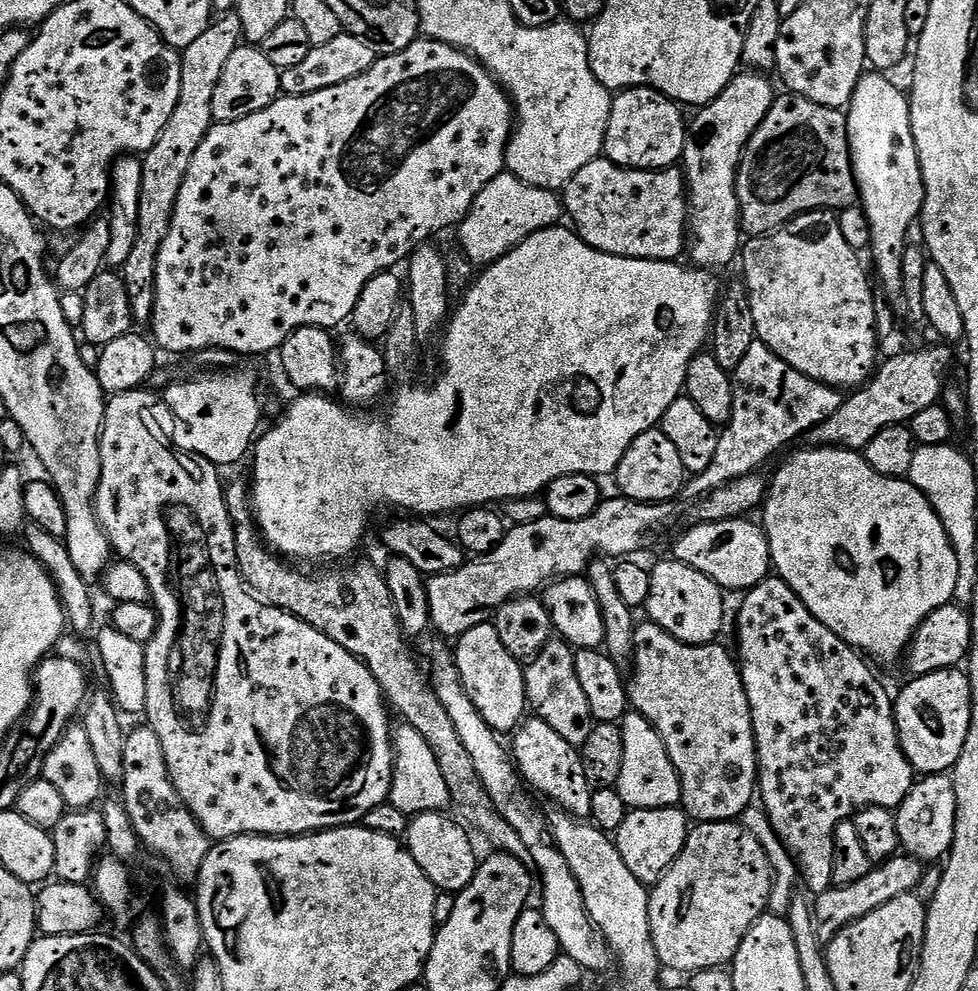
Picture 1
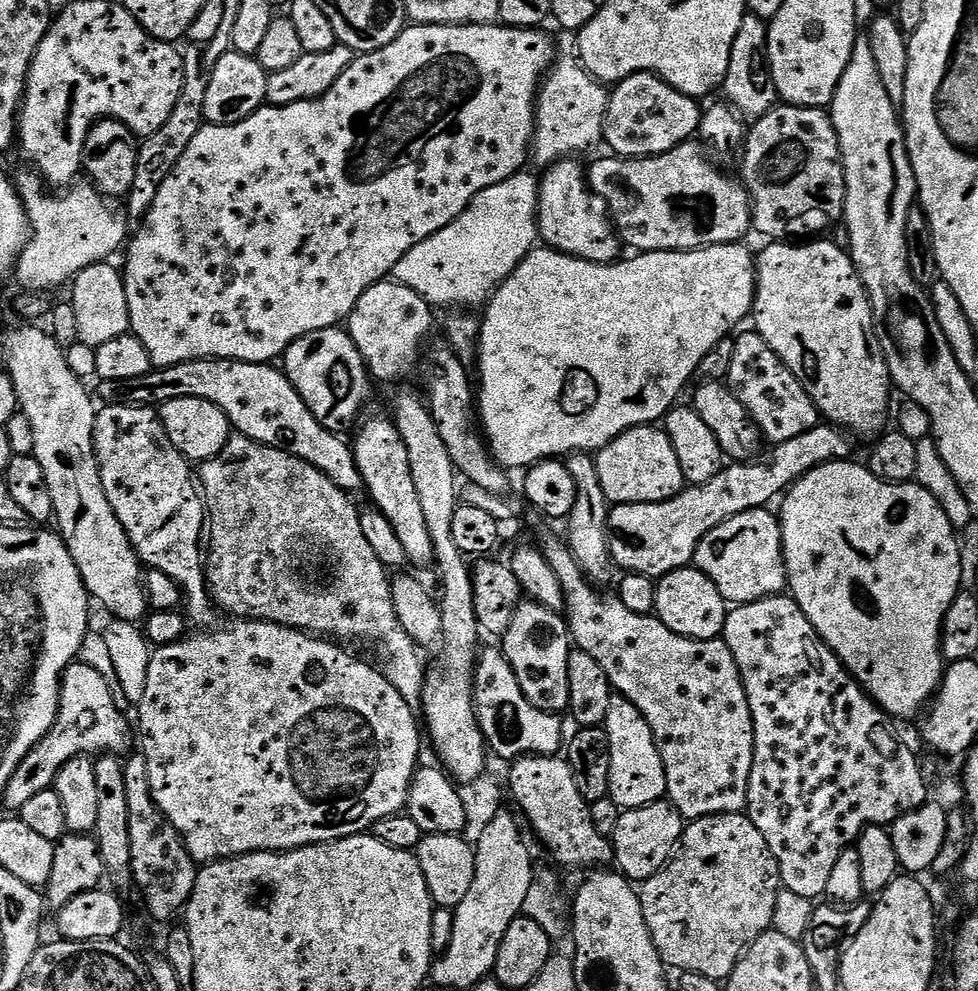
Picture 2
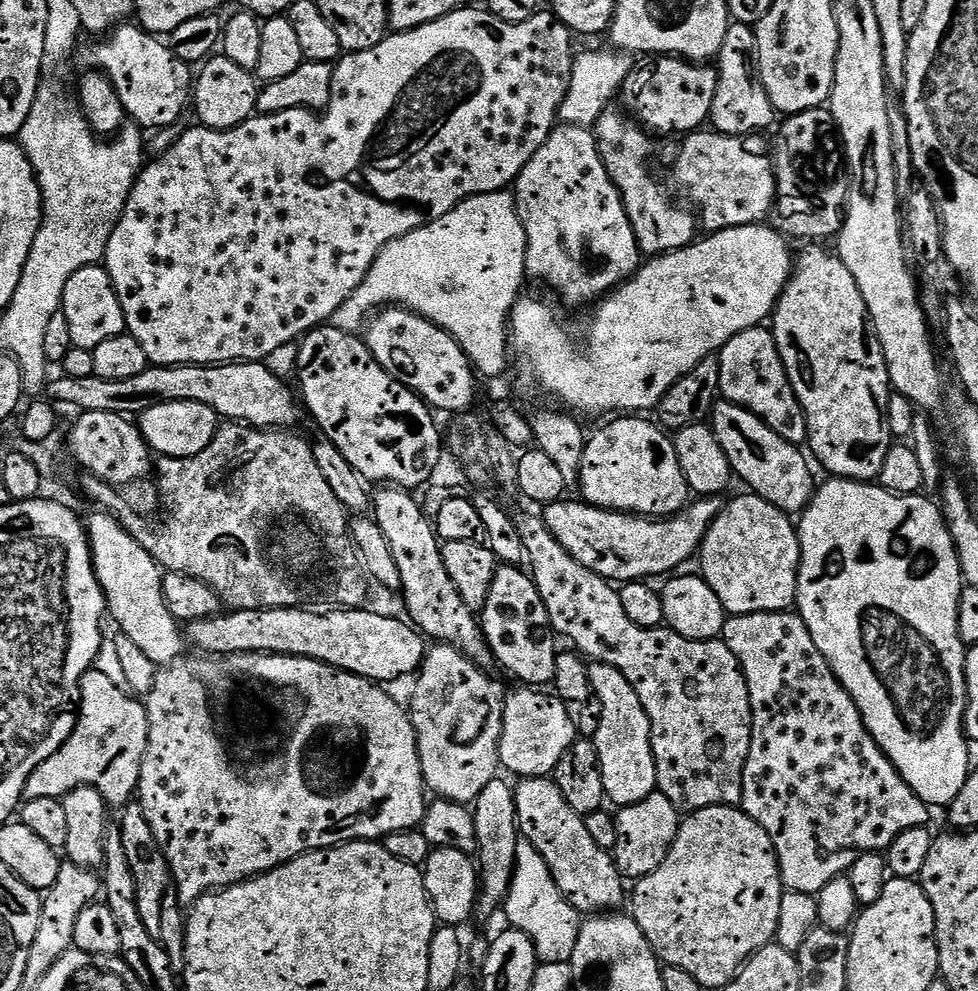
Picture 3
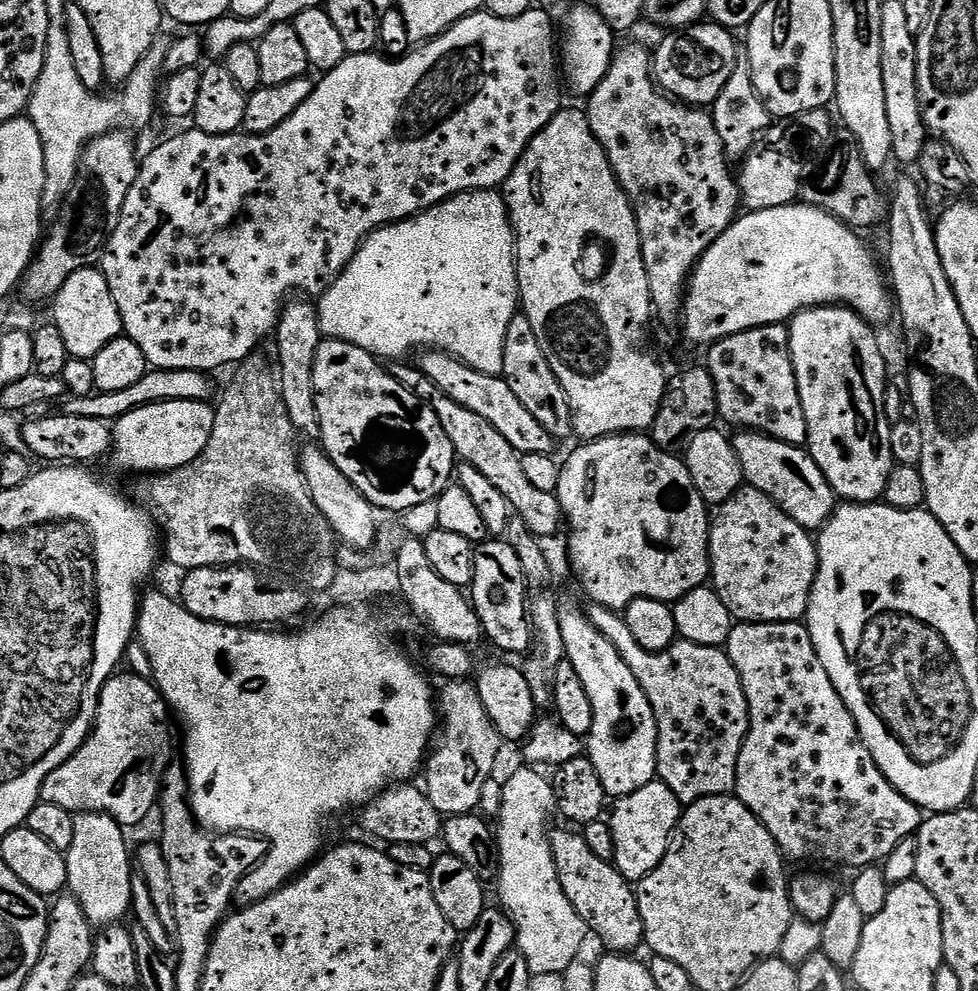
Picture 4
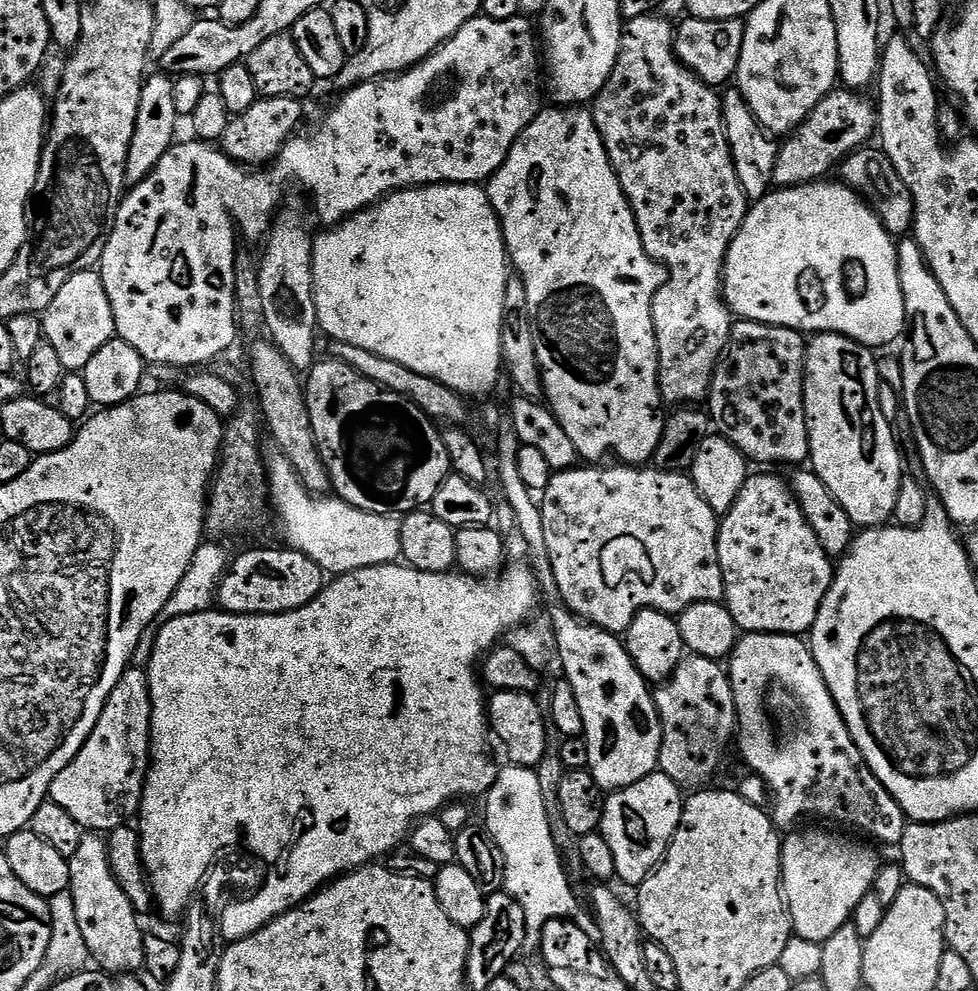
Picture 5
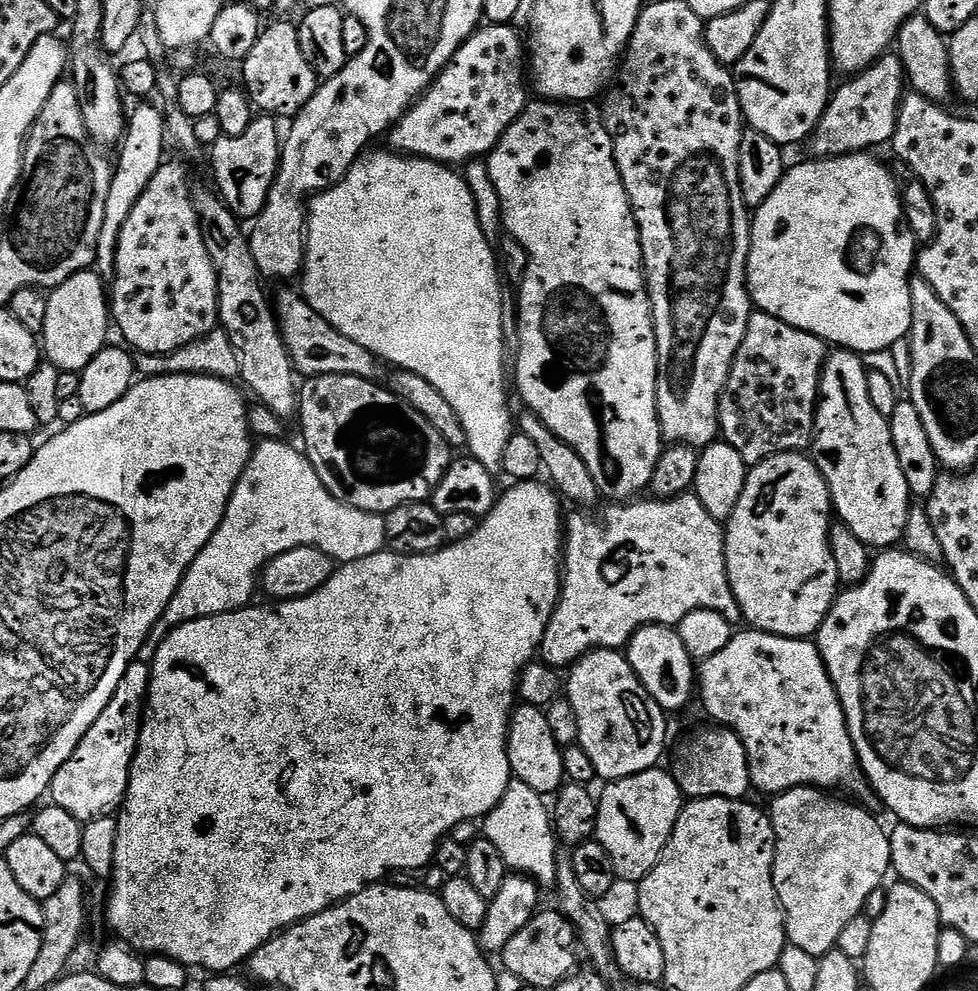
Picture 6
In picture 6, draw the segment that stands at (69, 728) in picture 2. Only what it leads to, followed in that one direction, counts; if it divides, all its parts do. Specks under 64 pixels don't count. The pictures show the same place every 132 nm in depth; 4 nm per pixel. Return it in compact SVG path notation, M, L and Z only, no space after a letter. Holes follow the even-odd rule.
M139 662L129 664L126 674L122 674L122 682L118 682L118 690L114 690L110 702L106 702L106 710L98 714L94 726L86 730L72 757L52 779L51 803L62 806L62 810L70 810L70 814L82 822L116 816L124 803L132 755L136 752L140 721L148 699L149 675L149 665Z

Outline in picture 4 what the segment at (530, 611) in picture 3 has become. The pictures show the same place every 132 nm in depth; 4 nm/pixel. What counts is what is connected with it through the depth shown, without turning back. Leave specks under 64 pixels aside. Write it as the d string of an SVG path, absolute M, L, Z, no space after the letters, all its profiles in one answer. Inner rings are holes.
M488 538L477 543L472 554L474 570L470 603L480 620L483 635L489 636L493 646L504 652L527 653L533 646L534 635L528 623L528 601L524 594L526 583L518 555L500 538Z

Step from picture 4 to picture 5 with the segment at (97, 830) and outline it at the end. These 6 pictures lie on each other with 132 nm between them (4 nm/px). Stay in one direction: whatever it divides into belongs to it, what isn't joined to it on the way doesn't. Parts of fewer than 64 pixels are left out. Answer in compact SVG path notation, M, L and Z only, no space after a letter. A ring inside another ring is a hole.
M85 834L82 838L82 846L78 846L72 859L68 861L70 866L70 882L68 887L74 900L75 913L78 918L78 927L82 932L82 939L88 947L89 957L96 960L95 967L109 974L136 974L144 966L144 938L145 933L140 932L141 917L130 906L130 898L122 894L122 886L114 878L108 861L108 846L105 837L100 834Z

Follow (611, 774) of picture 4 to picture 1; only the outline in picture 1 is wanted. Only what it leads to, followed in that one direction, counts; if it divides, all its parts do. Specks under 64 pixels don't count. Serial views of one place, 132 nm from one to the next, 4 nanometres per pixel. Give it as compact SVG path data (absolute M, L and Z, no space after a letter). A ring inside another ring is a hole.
M635 710L629 711L628 715L620 721L619 726L622 734L622 774L618 774L615 788L622 794L622 802L626 802L629 809L677 807L680 804L678 770L674 770L674 762L670 762L670 754L666 754L666 746L658 734L658 730L654 730L654 726L650 726L650 722L646 722L642 713Z

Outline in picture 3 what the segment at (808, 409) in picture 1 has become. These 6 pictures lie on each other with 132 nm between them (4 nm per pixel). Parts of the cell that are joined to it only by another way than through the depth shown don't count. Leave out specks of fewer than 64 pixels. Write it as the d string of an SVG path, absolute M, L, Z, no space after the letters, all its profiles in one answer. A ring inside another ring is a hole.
M767 327L747 328L726 342L720 357L719 395L739 408L762 418L786 442L797 446L808 443L808 420L794 394L794 386L786 374L786 366L778 354L778 346Z

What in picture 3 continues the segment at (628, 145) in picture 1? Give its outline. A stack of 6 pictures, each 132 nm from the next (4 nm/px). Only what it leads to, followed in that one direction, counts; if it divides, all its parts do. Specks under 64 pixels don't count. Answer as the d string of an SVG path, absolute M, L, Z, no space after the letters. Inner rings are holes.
M648 54L641 60L644 60L641 64L640 61L633 63L622 89L623 107L631 113L636 123L657 137L672 136L675 132L687 134L703 129L709 123L714 94L718 90L715 67L663 54Z

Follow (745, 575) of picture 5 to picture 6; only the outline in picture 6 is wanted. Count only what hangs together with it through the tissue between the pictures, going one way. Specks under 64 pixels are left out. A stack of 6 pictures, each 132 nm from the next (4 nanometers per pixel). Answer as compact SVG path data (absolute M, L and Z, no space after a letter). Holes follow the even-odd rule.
M800 450L779 452L749 467L742 498L738 498L734 514L726 521L724 534L728 581L745 625L758 632L790 638L812 638L819 633L841 587L828 541L833 523L832 495L811 455Z

